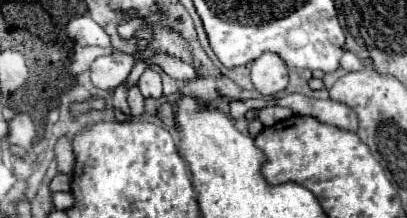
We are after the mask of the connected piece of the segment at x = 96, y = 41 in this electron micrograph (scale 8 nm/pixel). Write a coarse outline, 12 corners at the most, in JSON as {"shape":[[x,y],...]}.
{"shape":[[90,18],[68,22],[68,36],[80,46],[110,46],[108,34]]}

